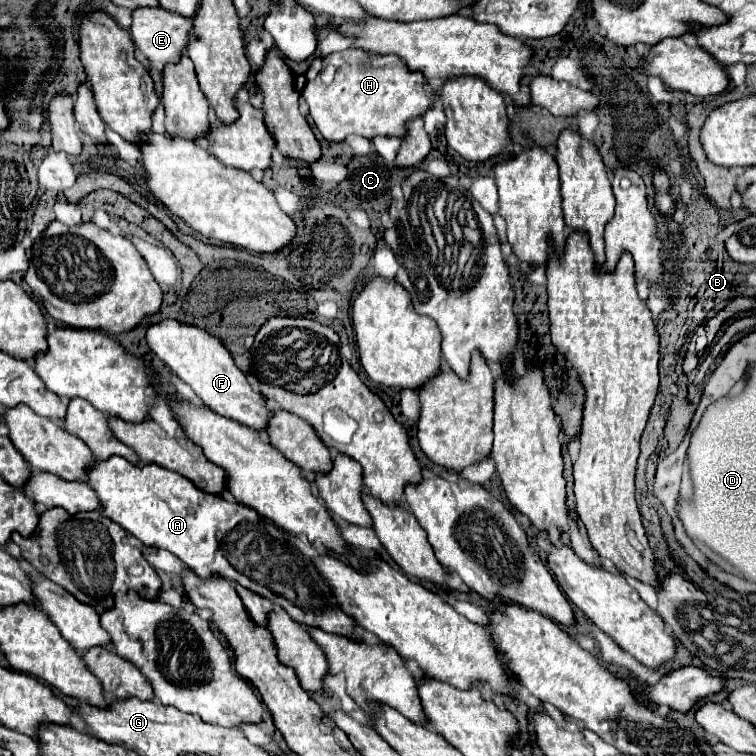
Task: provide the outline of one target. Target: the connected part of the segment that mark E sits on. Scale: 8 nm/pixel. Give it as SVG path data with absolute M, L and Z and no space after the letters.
M137 8L133 12L133 24L131 24L131 36L135 46L151 60L151 62L161 62L161 64L175 64L181 60L191 36L195 36L193 22L163 10L163 8Z

